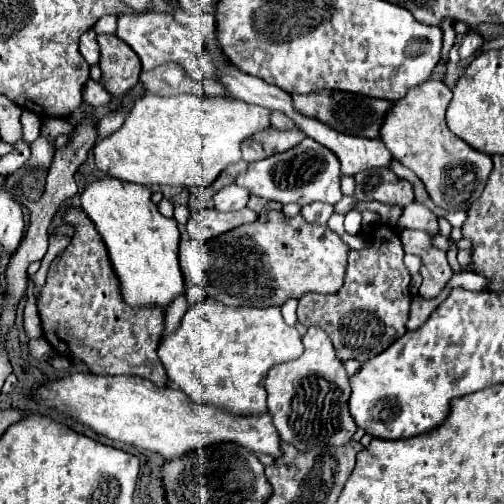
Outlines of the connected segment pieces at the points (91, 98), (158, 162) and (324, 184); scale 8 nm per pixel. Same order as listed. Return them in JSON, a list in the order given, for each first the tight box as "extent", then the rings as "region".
[{"extent":[82,80,110,108],"region":[[[88,80],[84,84],[84,92],[82,92],[82,98],[86,104],[98,108],[98,106],[108,106],[110,104],[110,94],[94,80]]]},{"extent":[94,94,272,188],"region":[[[146,94],[134,102],[134,106],[126,116],[126,122],[114,134],[110,134],[108,138],[100,140],[94,146],[96,166],[114,178],[142,186],[178,186],[178,188],[210,186],[220,176],[222,170],[240,160],[240,146],[244,140],[272,126],[270,114],[272,110],[268,108],[246,104],[230,96],[208,98],[194,94],[176,94],[176,96]]]},{"extent":[236,138,342,206],"region":[[[304,138],[298,146],[270,156],[268,160],[260,160],[258,164],[248,164],[248,170],[236,178],[236,184],[246,188],[250,194],[260,196],[264,200],[276,200],[280,204],[296,202],[300,206],[312,204],[312,202],[326,202],[326,204],[338,204],[342,200],[340,190],[340,160],[332,150],[326,146],[320,146],[312,138]]]}]

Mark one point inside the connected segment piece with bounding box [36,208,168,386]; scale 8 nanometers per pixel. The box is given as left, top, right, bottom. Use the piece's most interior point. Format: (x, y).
(83, 314)

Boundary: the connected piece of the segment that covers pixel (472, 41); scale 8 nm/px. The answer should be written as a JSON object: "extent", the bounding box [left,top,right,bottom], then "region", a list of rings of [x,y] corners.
{"extent":[460,30,484,58],"region":[[[470,30],[470,32],[464,36],[462,44],[460,44],[460,58],[472,56],[482,44],[484,44],[484,36],[482,36],[478,30]]]}

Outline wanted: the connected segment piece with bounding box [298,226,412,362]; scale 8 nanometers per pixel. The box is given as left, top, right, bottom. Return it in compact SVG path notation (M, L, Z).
M380 226L370 236L368 244L362 250L350 250L348 262L346 262L346 276L344 284L336 294L316 294L308 292L298 300L298 322L304 326L318 326L332 338L332 344L336 348L336 356L344 362L350 358L356 358L358 362L366 362L368 358L384 352L394 340L406 334L406 322L410 318L410 272L406 270L404 262L404 248L400 242L398 228L392 226Z

